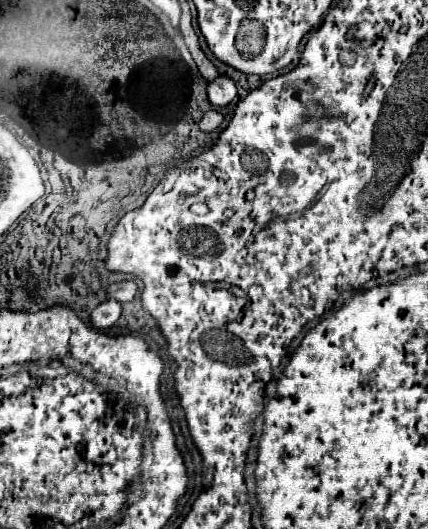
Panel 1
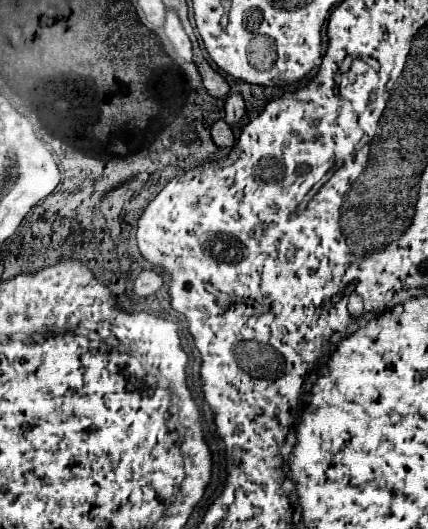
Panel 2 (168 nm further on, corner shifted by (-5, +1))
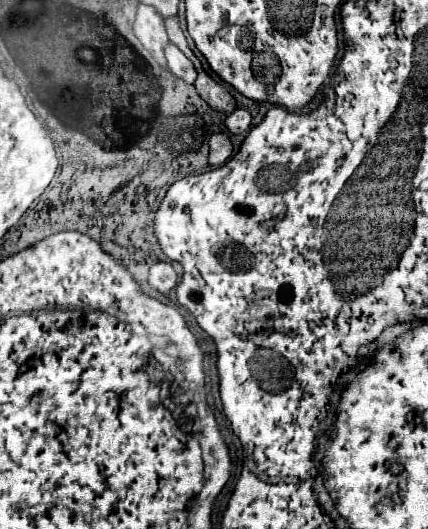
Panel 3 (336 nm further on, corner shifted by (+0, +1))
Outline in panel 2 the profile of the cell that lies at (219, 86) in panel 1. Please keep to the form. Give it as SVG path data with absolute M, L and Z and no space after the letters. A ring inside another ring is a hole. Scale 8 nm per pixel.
M229 95L227 101L225 101L225 113L227 113L225 121L229 125L239 123L243 119L243 115L245 115L245 101L243 101L243 97L241 95Z

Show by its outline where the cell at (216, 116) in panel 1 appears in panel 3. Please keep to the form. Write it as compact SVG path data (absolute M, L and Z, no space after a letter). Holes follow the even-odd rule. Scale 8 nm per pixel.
M214 133L210 137L210 165L224 165L232 155L232 143L228 133Z

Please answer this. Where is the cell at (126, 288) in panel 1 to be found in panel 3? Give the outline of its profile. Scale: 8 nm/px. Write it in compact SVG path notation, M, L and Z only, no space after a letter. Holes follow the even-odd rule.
M156 263L148 271L148 283L160 293L168 293L176 287L176 271L170 263Z

